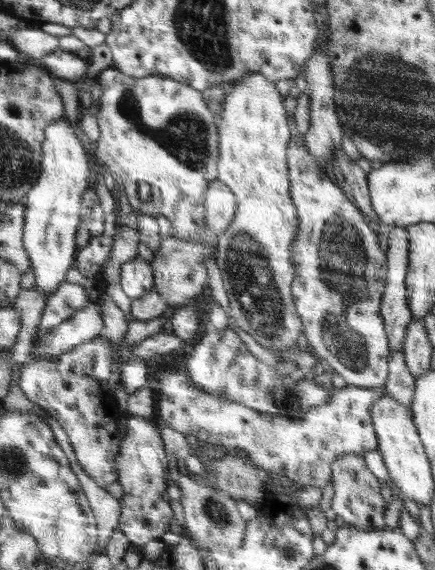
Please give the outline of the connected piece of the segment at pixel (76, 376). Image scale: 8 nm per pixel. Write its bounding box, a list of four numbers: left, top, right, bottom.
[18,336,126,489]

